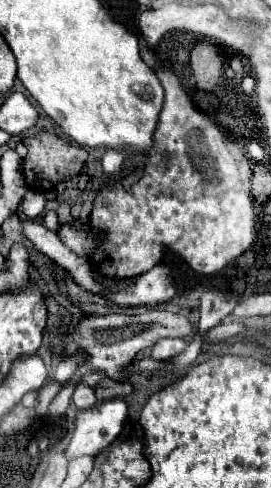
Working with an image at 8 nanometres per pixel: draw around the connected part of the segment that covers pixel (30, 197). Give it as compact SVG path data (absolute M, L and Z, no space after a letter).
M28 191L22 199L22 213L32 219L40 221L44 217L44 205L46 205L46 195L40 191Z

